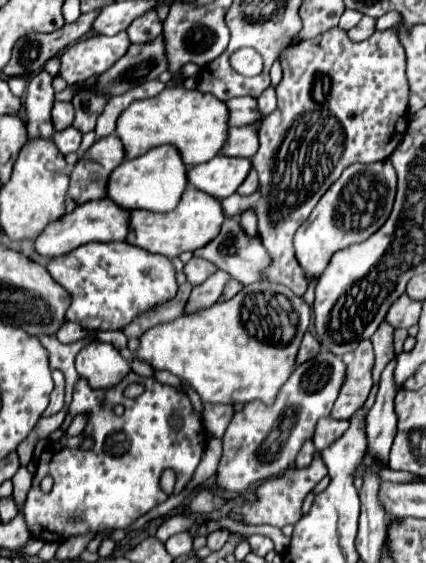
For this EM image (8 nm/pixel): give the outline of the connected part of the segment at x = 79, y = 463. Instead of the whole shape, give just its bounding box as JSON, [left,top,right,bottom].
[25,371,207,541]

